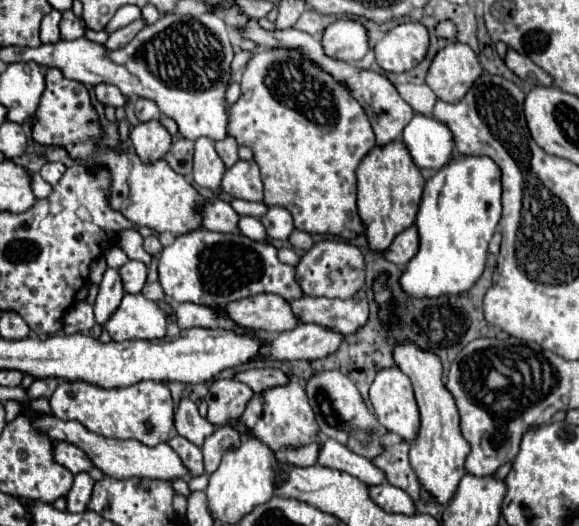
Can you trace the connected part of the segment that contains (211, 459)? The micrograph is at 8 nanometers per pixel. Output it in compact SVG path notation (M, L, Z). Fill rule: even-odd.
M228 423L228 425L222 425L218 427L212 435L206 437L204 445L202 445L202 453L204 453L204 467L206 467L206 473L214 473L220 465L220 459L222 459L222 449L220 449L220 439L230 435L234 441L240 441L240 435L236 431L236 423Z

